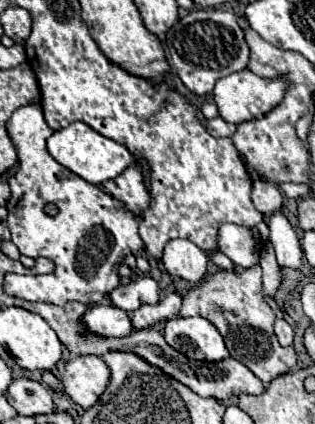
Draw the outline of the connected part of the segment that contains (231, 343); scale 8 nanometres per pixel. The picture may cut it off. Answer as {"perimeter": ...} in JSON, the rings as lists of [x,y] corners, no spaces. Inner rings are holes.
{"perimeter":[[[260,265],[244,269],[242,273],[218,271],[212,277],[204,279],[192,291],[186,293],[180,315],[200,315],[208,319],[224,337],[230,355],[236,361],[242,361],[242,365],[250,365],[250,371],[264,383],[270,383],[274,377],[284,375],[296,363],[294,347],[282,349],[274,335],[276,315],[262,295]]]}

